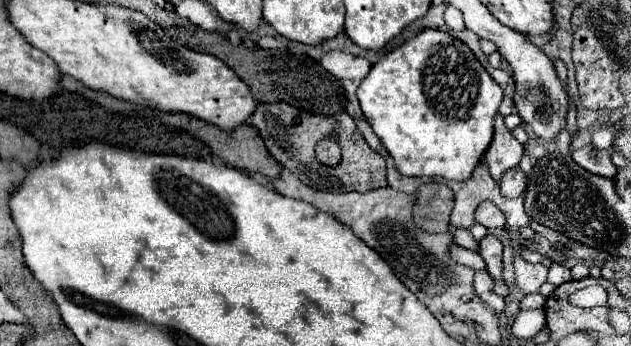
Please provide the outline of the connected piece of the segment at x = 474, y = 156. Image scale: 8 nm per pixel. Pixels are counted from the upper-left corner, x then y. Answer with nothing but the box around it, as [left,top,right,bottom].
[357,28,503,180]

